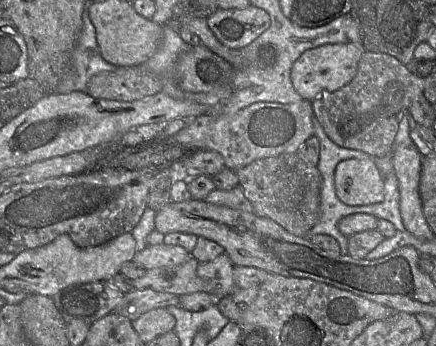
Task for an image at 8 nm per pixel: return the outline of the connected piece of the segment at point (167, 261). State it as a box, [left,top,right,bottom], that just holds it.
[133,245,190,271]

